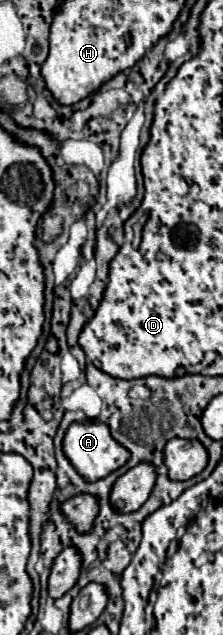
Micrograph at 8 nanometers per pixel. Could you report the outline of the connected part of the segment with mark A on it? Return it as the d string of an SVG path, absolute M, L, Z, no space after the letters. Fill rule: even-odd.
M83 420L83 422L75 422L69 426L65 440L63 440L63 450L65 456L71 460L71 464L77 468L77 472L85 478L85 480L99 480L105 478L107 474L111 474L113 470L121 468L127 460L129 460L129 452L127 448L123 448L109 432L107 424L103 422L95 422L95 420Z

